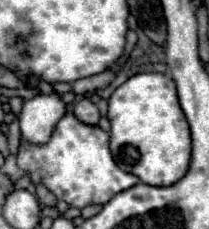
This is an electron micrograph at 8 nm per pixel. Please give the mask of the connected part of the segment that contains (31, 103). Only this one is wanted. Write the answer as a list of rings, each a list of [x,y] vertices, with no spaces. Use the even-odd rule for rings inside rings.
[[[38,94],[26,100],[20,112],[20,138],[28,144],[46,144],[56,128],[56,124],[66,114],[66,104],[58,94]]]

